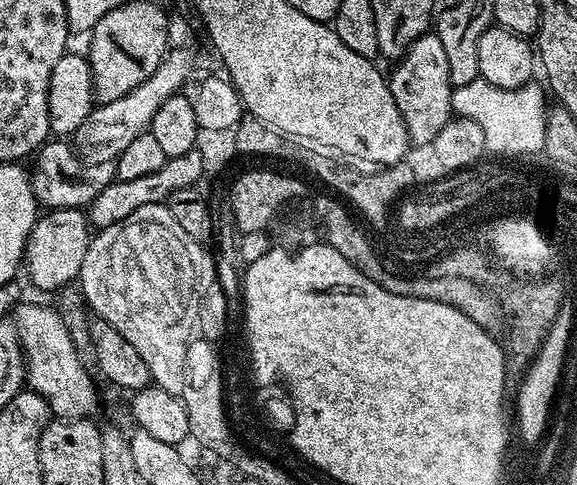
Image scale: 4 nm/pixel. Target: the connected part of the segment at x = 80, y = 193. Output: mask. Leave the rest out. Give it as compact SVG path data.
M52 139L40 146L35 154L36 166L31 166L30 180L37 202L45 210L81 209L91 206L92 200L116 180L116 167L108 159L88 159L83 161L71 144L64 139Z

